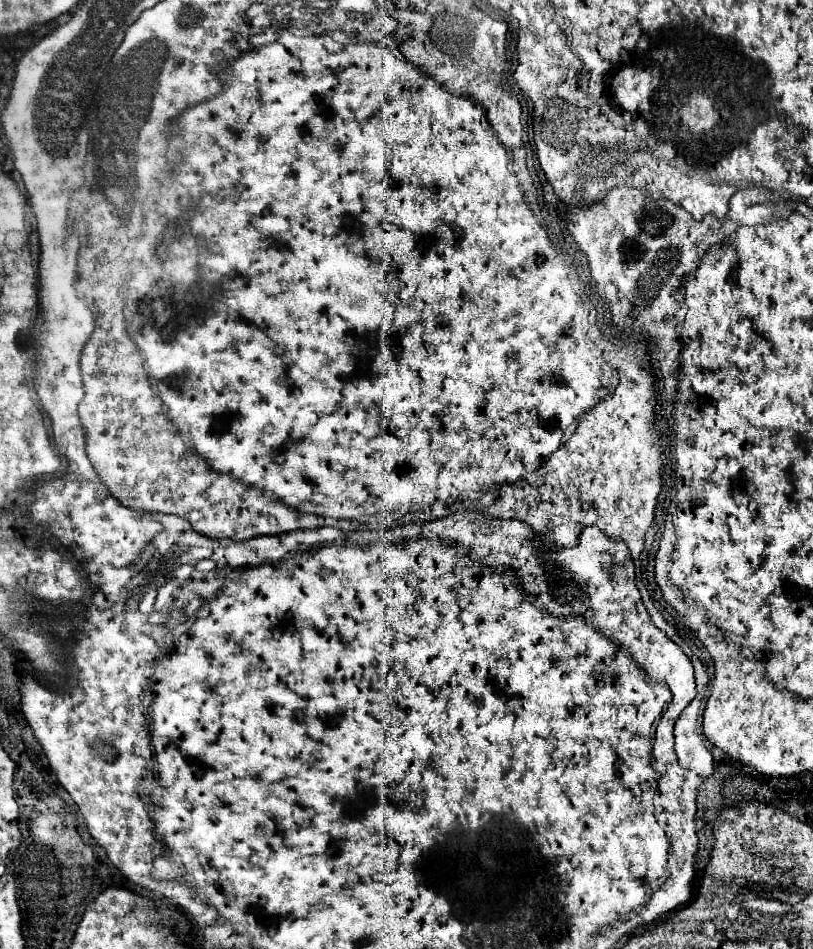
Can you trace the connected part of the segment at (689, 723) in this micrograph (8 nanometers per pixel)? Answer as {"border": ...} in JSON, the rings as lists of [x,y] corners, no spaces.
{"border":[[[691,655],[697,679],[697,697],[683,709],[681,717],[675,723],[675,753],[679,765],[685,769],[693,769],[701,775],[701,779],[713,773],[713,757],[705,745],[705,735],[701,731],[701,705],[709,683],[707,667],[699,661],[699,657]]]}

